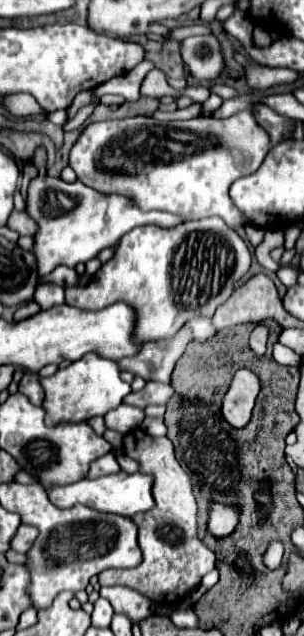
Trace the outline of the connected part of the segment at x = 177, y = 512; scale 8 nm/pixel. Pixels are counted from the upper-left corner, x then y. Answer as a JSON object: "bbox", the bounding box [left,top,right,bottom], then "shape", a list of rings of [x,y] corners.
{"bbox":[98,429,214,605],"shape":[[[134,429],[124,435],[124,453],[138,461],[138,471],[154,477],[152,497],[156,507],[134,515],[132,521],[138,527],[138,545],[144,561],[134,569],[108,569],[98,575],[100,585],[126,585],[142,595],[148,595],[160,605],[172,605],[184,599],[188,589],[196,587],[202,577],[214,569],[214,553],[196,537],[196,499],[192,495],[192,483],[188,473],[174,457],[174,447],[168,437],[152,437],[144,429]]]}

